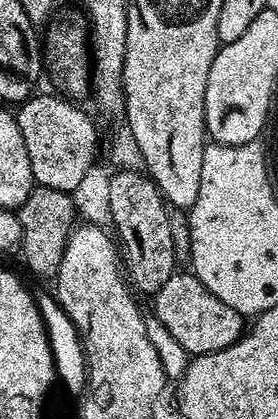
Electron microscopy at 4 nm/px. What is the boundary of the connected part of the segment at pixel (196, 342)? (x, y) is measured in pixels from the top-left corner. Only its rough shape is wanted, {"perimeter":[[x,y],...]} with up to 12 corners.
{"perimeter":[[194,273],[153,296],[157,320],[188,355],[242,338],[244,315]]}

